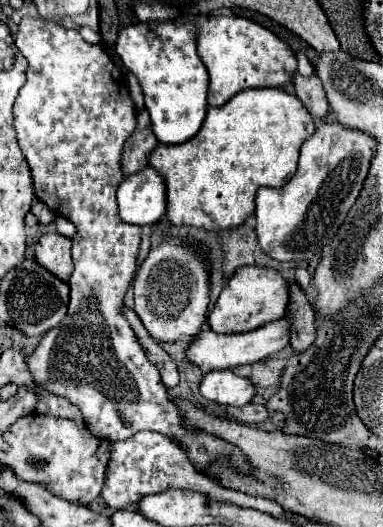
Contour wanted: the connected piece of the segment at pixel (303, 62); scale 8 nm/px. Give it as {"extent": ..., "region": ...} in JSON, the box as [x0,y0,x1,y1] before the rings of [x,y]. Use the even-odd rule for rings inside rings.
{"extent":[296,52,314,77],"region":[[[298,52],[296,53],[296,59],[298,72],[304,77],[310,77],[314,73],[314,68],[307,57],[302,52]]]}

